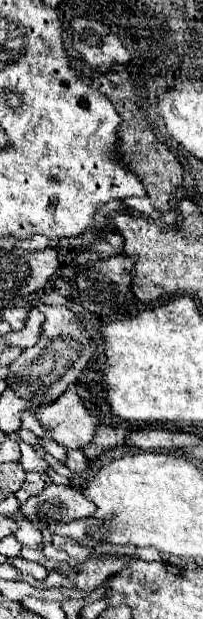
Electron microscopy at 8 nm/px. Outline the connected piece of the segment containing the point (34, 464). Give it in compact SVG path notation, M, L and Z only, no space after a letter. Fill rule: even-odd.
M20 443L20 451L22 451L20 463L24 471L46 471L48 469L48 463L28 443Z

